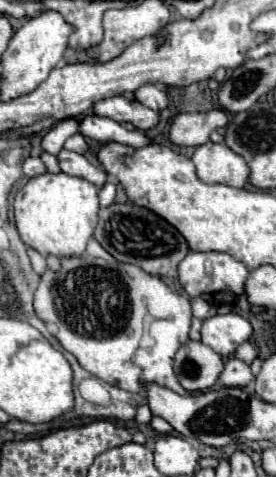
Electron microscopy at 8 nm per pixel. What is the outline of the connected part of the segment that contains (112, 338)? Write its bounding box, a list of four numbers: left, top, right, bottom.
[34,239,192,395]

